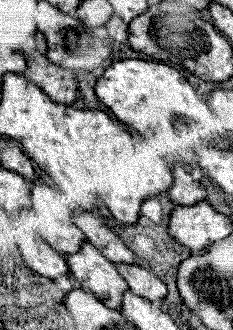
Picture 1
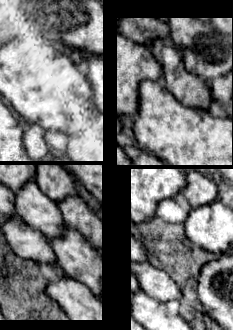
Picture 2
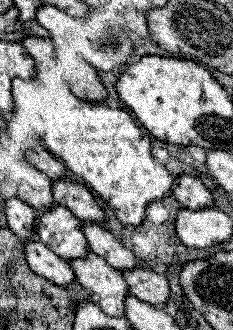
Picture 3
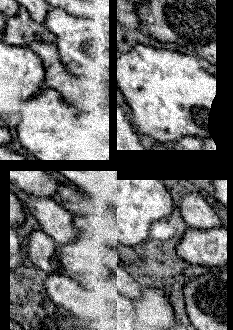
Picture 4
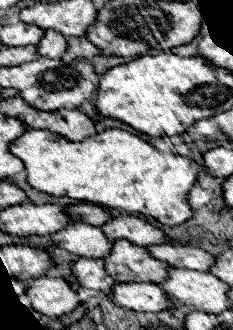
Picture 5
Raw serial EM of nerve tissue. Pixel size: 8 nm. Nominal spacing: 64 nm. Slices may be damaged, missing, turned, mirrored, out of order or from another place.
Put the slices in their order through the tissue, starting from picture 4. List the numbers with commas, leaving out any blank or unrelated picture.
4, 5, 3, 1, 2

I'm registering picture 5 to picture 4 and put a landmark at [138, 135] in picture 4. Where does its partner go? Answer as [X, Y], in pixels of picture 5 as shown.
[160, 145]

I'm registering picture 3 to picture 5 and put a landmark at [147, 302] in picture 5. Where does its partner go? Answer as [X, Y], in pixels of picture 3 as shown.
[61, 281]

